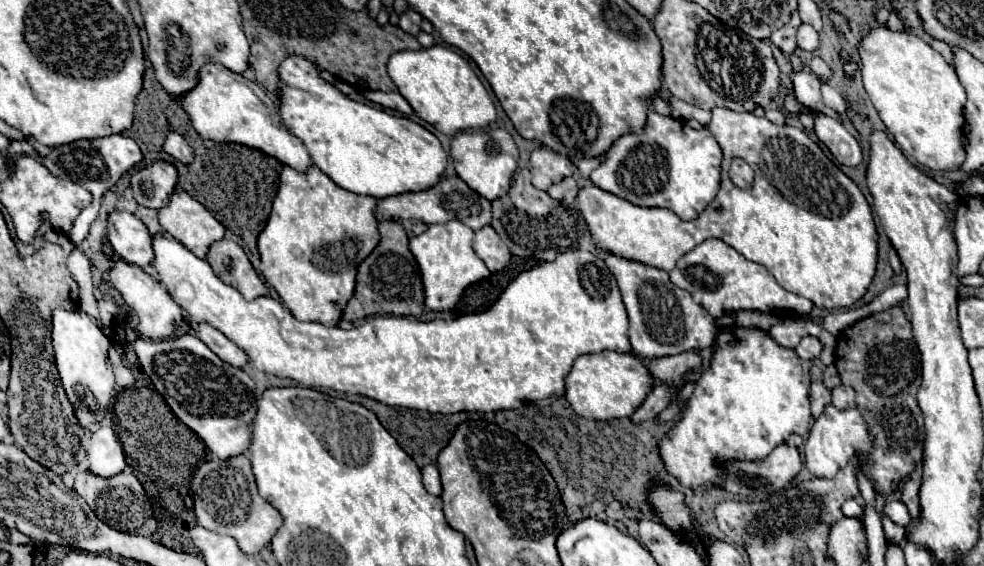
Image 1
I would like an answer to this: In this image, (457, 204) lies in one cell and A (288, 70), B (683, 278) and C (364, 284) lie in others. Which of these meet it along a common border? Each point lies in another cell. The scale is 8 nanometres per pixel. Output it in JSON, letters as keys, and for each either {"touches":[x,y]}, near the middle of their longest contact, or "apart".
{"A":{"touches":[413,191]},"B":"apart","C":{"touches":[390,219]}}

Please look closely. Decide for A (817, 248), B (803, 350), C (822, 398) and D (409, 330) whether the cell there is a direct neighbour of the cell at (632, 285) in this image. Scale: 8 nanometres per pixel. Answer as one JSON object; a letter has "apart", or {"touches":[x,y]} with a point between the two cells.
{"A":{"touches":[635,261]},"B":"apart","C":"apart","D":{"touches":[621,297]}}

